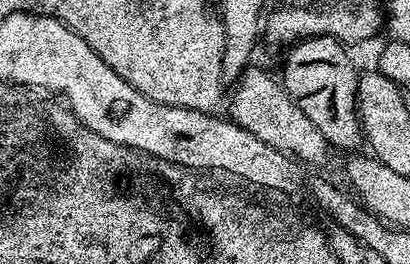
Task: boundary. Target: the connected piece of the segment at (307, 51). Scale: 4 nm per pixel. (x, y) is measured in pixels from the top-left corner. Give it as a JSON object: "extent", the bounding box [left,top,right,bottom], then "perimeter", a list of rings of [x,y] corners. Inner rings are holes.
{"extent":[282,37,362,151],"perimeter":[[[307,37],[304,41],[297,41],[287,50],[282,84],[306,119],[322,131],[333,150],[356,151],[362,145],[360,113],[356,109],[358,68],[347,52],[351,53],[333,37]]]}

